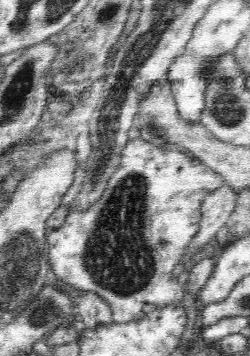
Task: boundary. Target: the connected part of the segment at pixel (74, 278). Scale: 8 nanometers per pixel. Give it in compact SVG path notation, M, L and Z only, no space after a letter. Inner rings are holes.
M140 138L130 139L127 145L123 147L118 168L109 178L103 195L85 211L70 208L64 223L59 228L47 232L47 246L45 249L47 250L49 258L49 267L61 283L67 283L67 285L75 287L76 290L74 291L81 291L78 292L79 294L93 292L99 295L105 302L109 303L114 323L129 323L133 321L133 319L143 319L143 317L147 317L151 311L155 311L155 309L159 309L159 307L165 307L165 305L179 305L183 299L185 288L183 284L181 285L177 282L177 277L172 276L171 273L184 256L187 245L191 243L195 233L199 231L199 222L202 218L200 207L201 203L203 203L203 199L223 184L223 176L213 171L210 167L203 165L199 159L187 157L185 153L179 150L166 150L157 147Z

